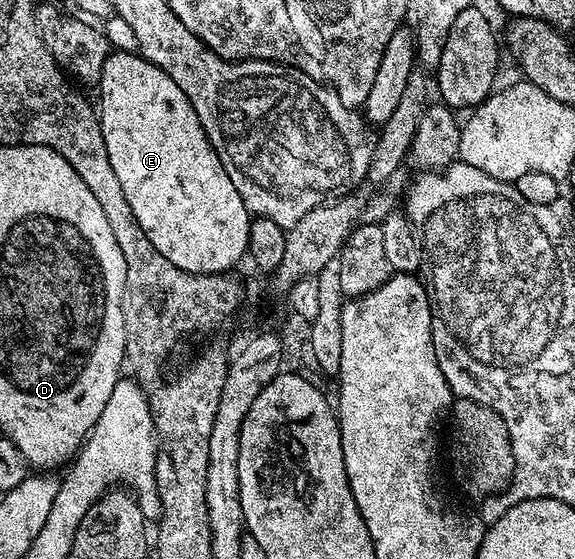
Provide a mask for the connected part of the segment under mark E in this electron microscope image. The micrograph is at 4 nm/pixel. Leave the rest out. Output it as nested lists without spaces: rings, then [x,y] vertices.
[[[128,51],[106,54],[99,76],[100,87],[99,118],[107,157],[111,157],[111,169],[115,169],[123,197],[127,197],[127,205],[131,205],[131,213],[135,213],[135,221],[139,221],[147,241],[151,241],[151,245],[171,261],[171,265],[192,275],[232,272],[232,267],[240,259],[244,260],[249,250],[251,216],[238,190],[227,177],[191,101],[163,69]]]

